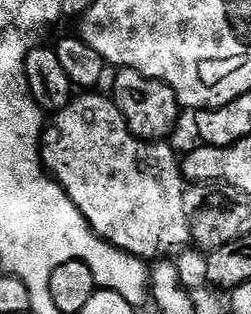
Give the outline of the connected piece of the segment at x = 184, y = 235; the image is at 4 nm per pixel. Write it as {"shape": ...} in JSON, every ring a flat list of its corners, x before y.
{"shape":[[78,94,71,99,68,106,64,106,59,112,53,113,52,119,47,123,42,133,42,162,47,172,58,181,61,188,66,191,68,198,84,214,84,218,92,226,92,230,102,240,106,240,112,246,116,246,122,252,132,254,136,258,147,262,157,262,163,258,173,257,173,252,181,250,185,244,191,243,190,239,190,218,184,210,184,177,182,174,182,165,180,163,179,153,174,153,169,148,169,143,156,140,141,140,139,136,134,136,128,130,124,122,124,114,115,106,113,99,109,95,94,96,98,94]]}

